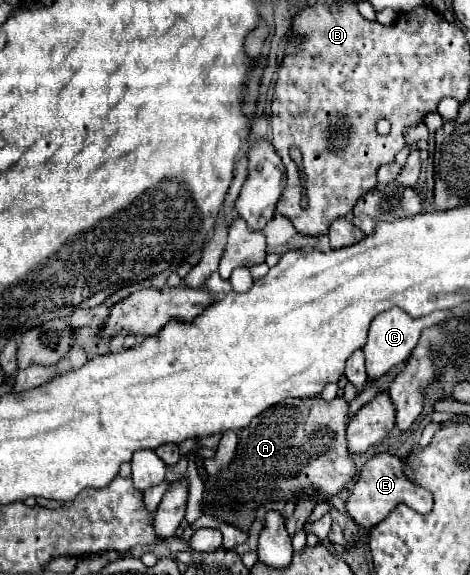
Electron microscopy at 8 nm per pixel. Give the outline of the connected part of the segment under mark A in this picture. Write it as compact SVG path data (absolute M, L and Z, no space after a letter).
M317 395L317 397L307 397L307 399L301 399L301 401L293 399L293 401L285 401L285 403L281 403L281 405L273 405L273 409L267 409L265 413L261 413L261 417L255 417L255 419L249 423L249 429L243 429L243 433L239 435L237 457L235 457L235 461L229 465L229 469L225 469L225 471L217 477L219 481L207 477L207 481L205 481L205 509L211 511L219 521L227 521L227 523L231 523L231 525L247 531L247 529L251 527L253 519L255 519L255 511L257 511L259 507L267 505L267 503L273 503L275 499L289 501L289 499L297 499L297 497L301 497L301 495L305 495L305 497L313 497L313 495L315 495L317 499L321 499L321 497L333 497L333 495L337 495L349 481L353 481L353 477L355 477L355 473L357 473L355 463L353 463L353 455L349 455L349 451L347 451L347 447L345 447L345 427L347 427L347 421L349 421L349 403L347 403L345 397L335 397L333 401L325 401L321 395Z

